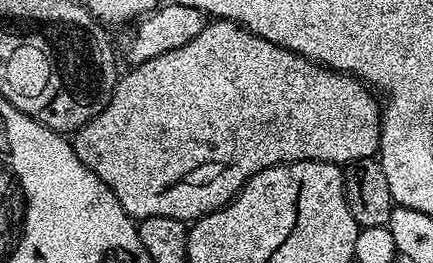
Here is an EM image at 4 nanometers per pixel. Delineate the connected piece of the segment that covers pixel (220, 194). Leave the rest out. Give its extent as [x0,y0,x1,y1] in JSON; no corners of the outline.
[70,20,382,223]

